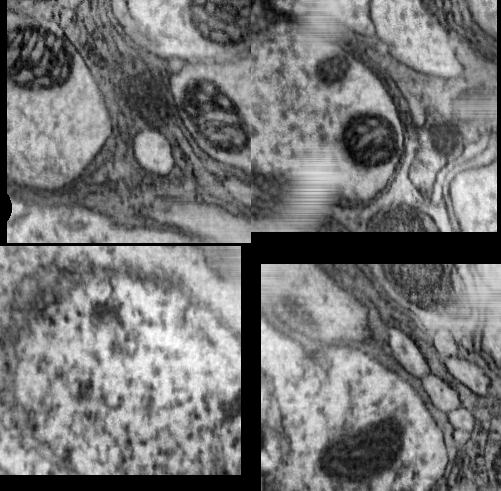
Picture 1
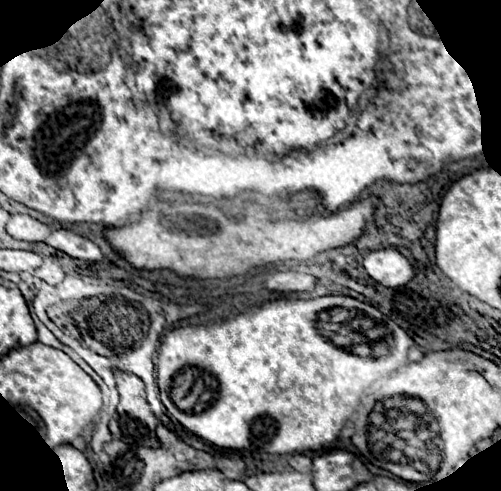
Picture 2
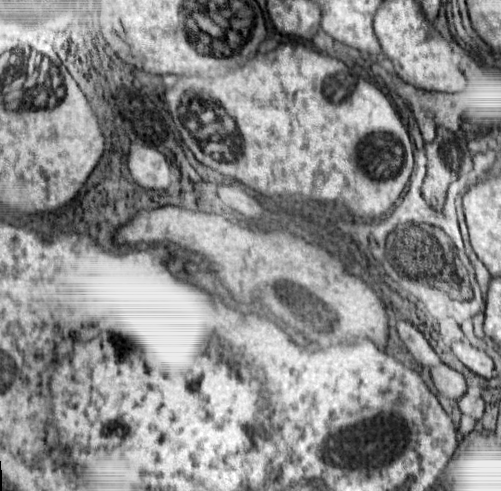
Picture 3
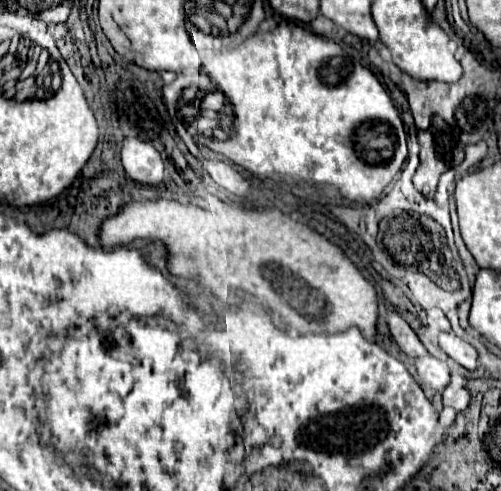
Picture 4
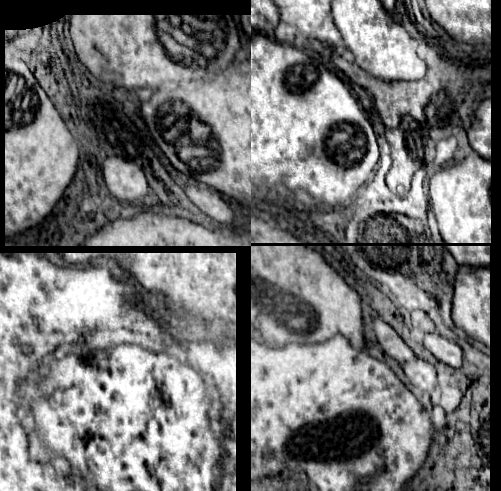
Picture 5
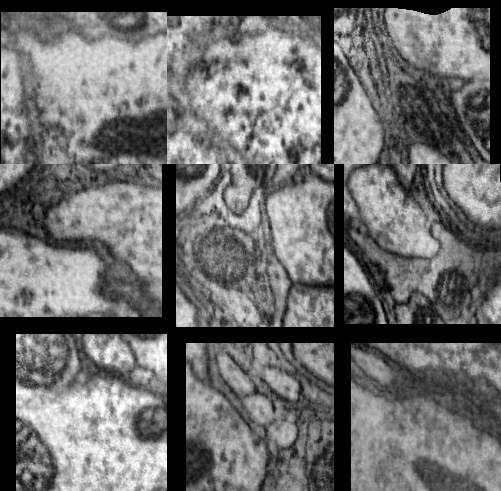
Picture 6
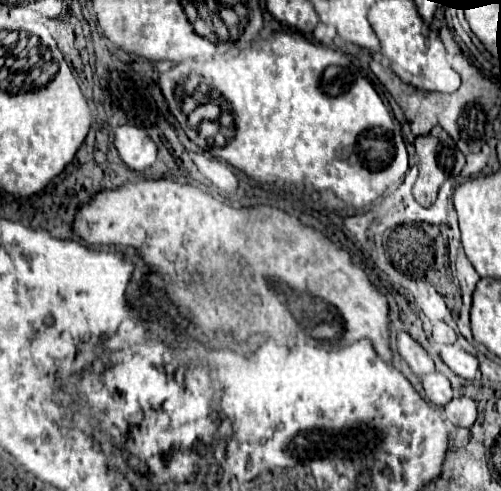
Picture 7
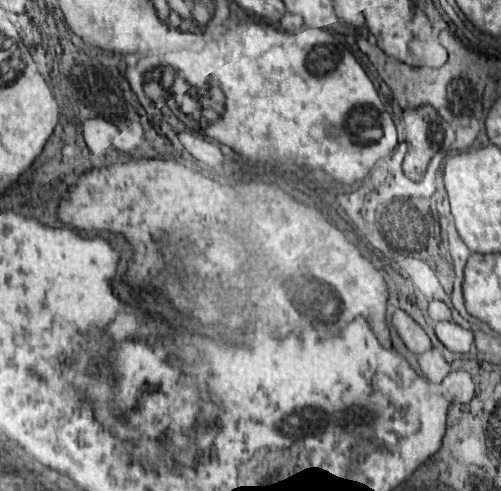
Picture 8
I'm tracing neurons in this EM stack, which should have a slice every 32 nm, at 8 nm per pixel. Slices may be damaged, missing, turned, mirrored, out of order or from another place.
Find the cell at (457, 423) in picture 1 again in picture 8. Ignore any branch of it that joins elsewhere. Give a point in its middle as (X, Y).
(459, 388)

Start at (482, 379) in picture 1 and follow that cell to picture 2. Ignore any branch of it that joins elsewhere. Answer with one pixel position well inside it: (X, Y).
(8, 259)

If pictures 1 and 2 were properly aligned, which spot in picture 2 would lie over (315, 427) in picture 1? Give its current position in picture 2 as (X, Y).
(118, 135)

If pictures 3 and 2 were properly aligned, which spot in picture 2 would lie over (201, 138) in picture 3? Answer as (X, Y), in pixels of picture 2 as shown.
(360, 319)

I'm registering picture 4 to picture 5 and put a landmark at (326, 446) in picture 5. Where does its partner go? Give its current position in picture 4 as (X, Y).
(334, 438)

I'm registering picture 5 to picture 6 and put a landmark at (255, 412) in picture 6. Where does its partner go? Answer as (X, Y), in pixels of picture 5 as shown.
(418, 380)

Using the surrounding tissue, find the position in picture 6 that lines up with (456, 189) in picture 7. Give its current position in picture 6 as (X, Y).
(267, 195)

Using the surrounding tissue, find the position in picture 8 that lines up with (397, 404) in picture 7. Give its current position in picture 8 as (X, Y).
(392, 380)

